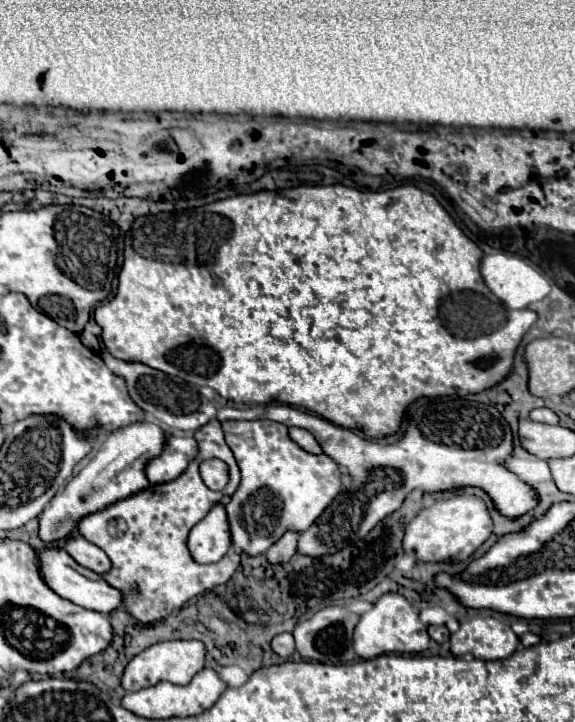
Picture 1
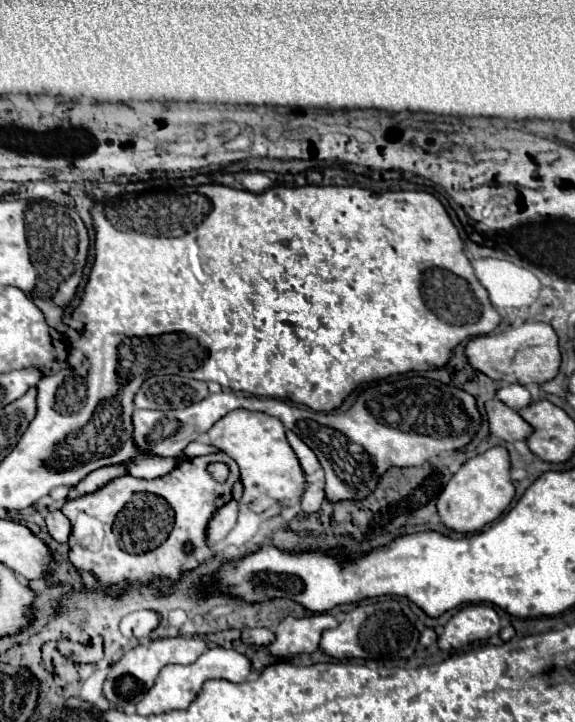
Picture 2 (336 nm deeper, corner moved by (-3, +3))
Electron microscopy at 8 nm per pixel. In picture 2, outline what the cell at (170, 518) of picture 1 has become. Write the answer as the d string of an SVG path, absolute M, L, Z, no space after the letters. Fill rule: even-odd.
M218 451L184 459L168 475L152 481L124 475L92 495L66 501L62 513L72 523L68 543L70 563L78 571L92 573L114 597L120 597L130 585L150 585L158 579L178 581L184 573L198 569L214 555L204 541L206 525L212 513L232 499L230 491L238 479L240 471L236 461L224 451ZM212 461L224 461L230 467L226 483L216 483L208 475L206 465ZM162 499L170 509L164 509ZM186 541L194 545L192 555L182 551Z

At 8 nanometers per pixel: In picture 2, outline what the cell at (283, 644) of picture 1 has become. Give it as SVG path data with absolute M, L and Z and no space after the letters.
M244 629L242 631L242 641L246 645L256 645L256 647L268 647L274 641L274 633L270 629Z

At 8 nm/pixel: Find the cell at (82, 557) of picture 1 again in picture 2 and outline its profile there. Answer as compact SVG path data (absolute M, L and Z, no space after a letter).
M52 511L46 517L46 525L48 525L48 533L58 541L58 543L68 543L68 537L72 533L72 525L70 521L62 515L62 511Z

